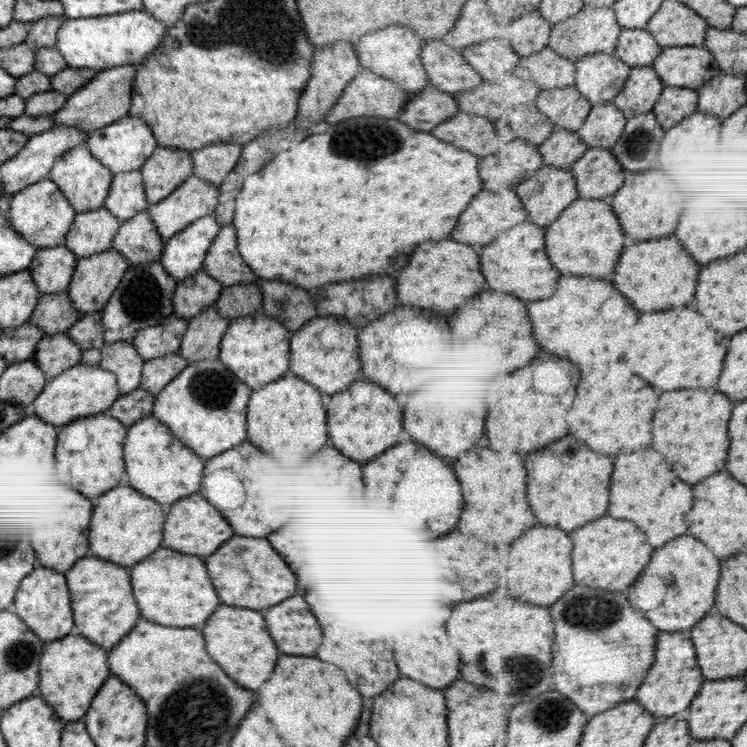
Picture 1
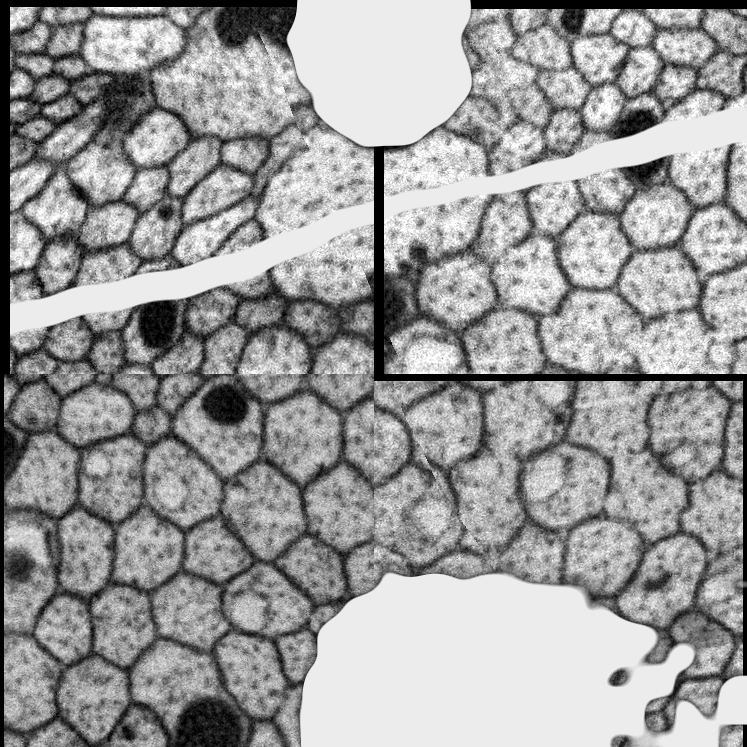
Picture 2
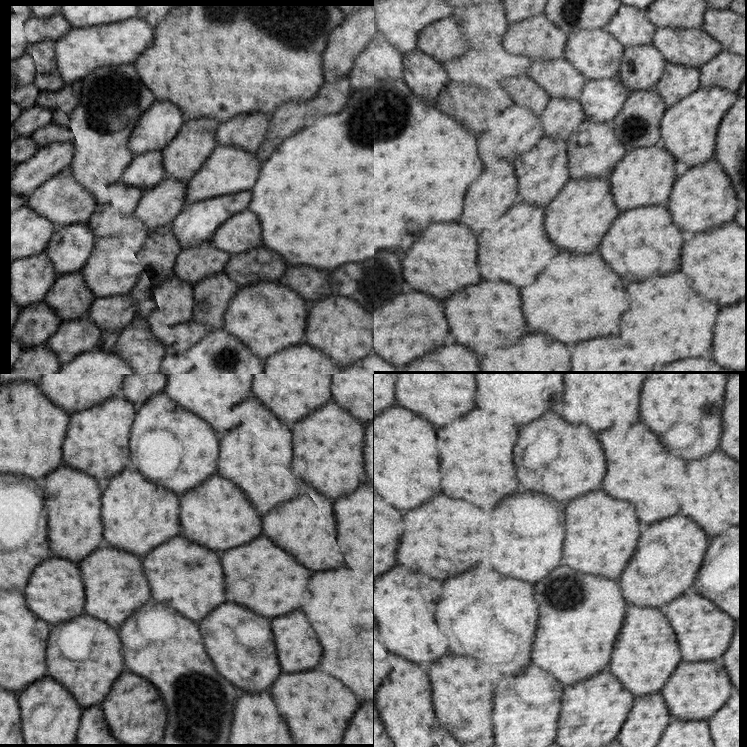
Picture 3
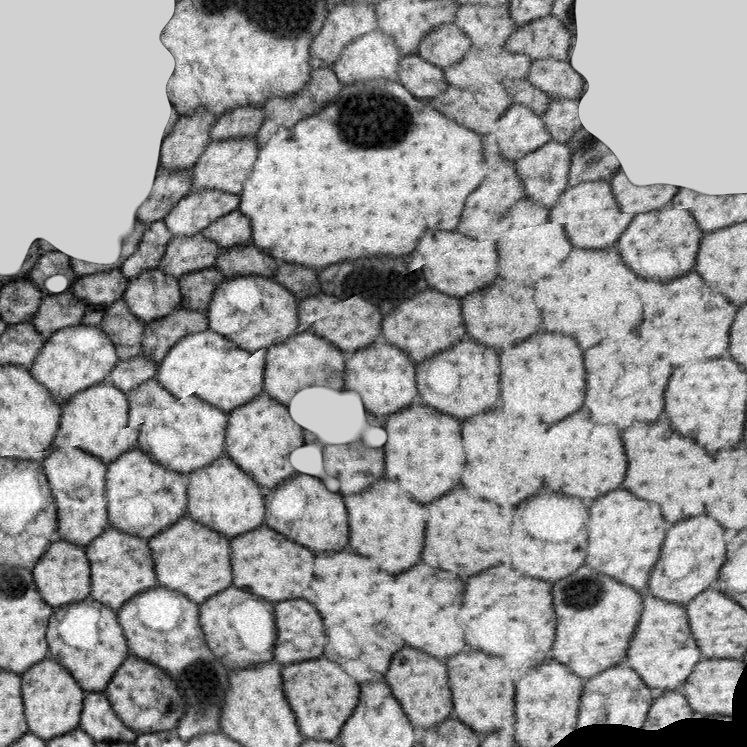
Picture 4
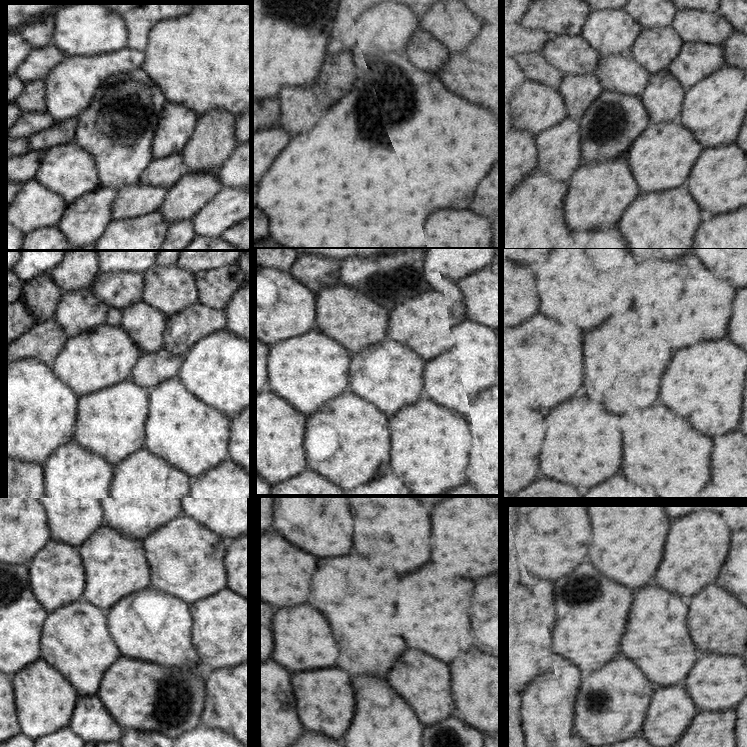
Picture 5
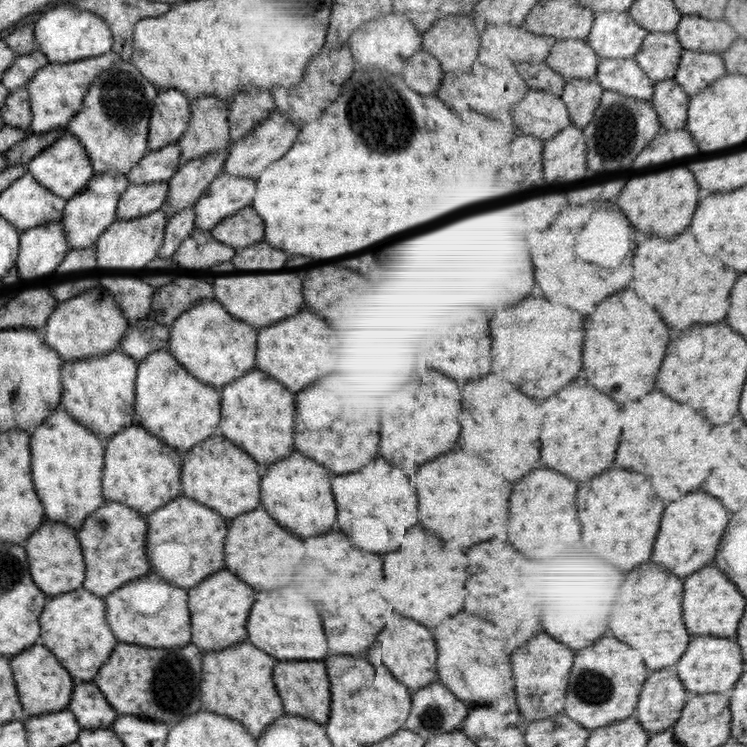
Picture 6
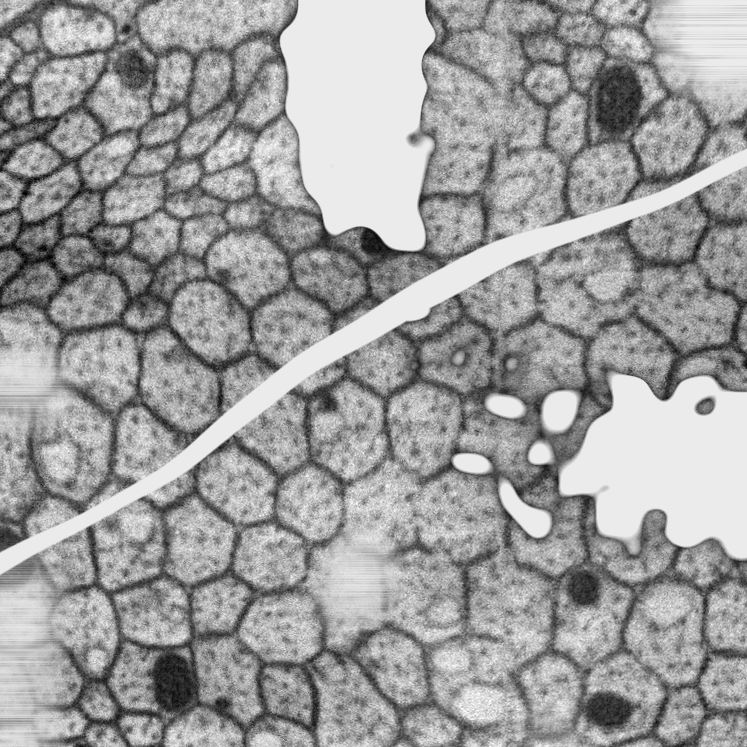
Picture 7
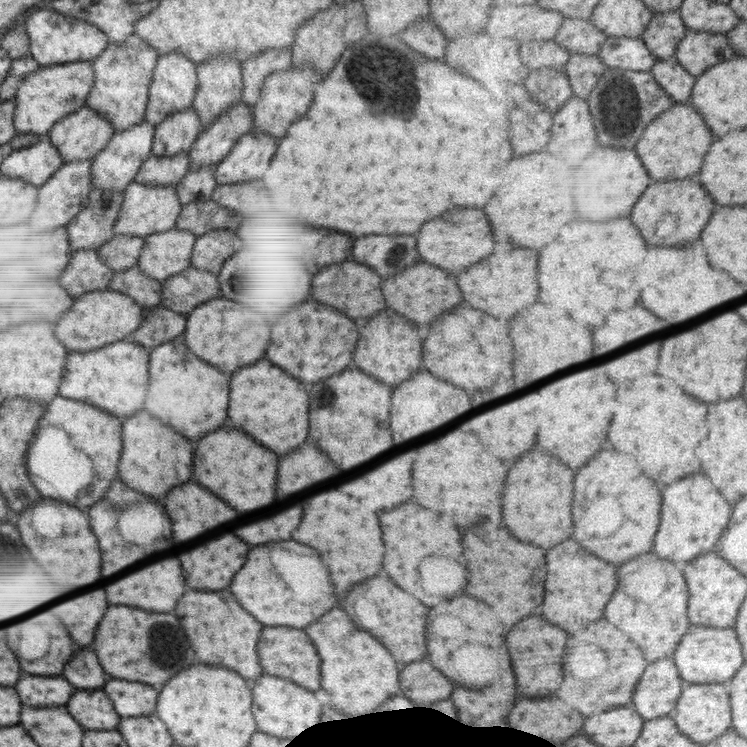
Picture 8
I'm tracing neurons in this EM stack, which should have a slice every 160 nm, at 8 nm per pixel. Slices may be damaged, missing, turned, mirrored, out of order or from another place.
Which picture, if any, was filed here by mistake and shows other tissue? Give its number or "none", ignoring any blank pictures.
none

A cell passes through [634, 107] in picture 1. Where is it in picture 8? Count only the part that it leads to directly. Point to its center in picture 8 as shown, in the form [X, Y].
[664, 36]

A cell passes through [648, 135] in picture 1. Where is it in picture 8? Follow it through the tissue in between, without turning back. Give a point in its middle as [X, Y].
[672, 74]

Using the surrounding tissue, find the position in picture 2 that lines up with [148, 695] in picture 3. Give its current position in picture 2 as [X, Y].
[155, 718]

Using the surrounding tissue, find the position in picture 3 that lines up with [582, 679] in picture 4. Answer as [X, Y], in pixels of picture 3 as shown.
[561, 674]

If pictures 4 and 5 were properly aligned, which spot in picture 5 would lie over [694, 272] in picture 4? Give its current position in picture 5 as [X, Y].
[689, 264]

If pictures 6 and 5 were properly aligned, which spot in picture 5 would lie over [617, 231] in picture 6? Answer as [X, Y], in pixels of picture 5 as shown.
[623, 243]

